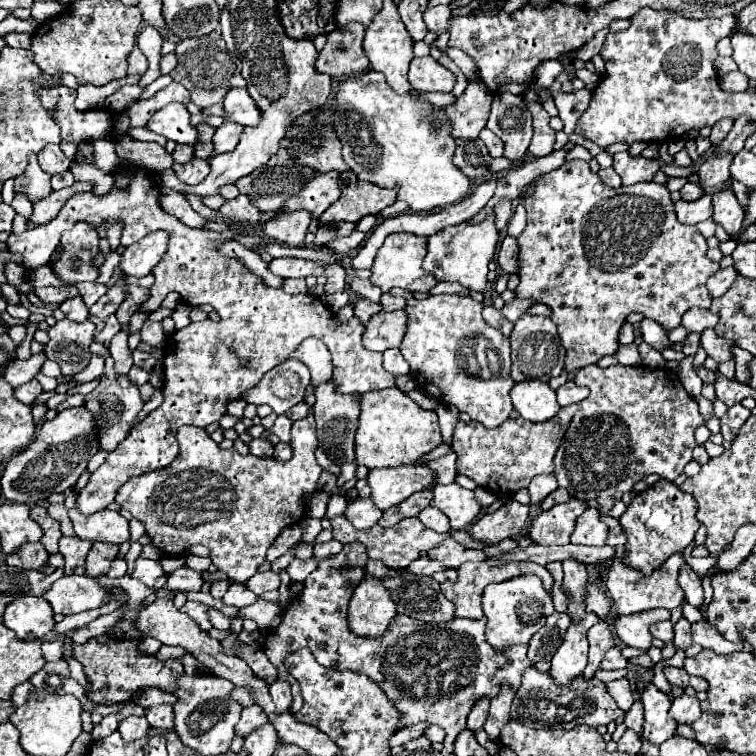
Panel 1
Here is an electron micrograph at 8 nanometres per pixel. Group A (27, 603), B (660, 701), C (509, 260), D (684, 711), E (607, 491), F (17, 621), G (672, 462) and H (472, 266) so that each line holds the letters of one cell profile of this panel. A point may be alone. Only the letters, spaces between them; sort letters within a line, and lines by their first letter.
A F
B
C
D
E G
H

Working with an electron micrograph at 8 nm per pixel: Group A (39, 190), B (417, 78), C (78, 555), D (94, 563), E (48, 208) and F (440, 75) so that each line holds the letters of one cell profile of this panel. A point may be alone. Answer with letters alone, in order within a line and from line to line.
A
B F
C
D
E

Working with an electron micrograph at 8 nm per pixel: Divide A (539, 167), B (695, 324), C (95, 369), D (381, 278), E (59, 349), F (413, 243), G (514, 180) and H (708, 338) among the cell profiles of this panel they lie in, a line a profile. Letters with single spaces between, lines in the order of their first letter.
A G
B
C
D F
E
H

